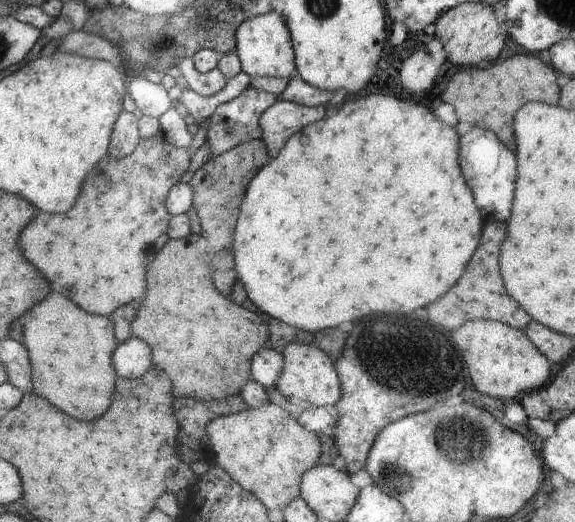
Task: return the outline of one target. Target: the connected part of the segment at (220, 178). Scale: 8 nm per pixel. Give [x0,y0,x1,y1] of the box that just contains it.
[190,138,271,295]

